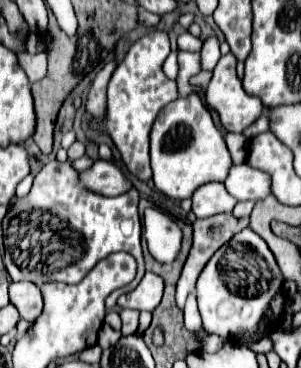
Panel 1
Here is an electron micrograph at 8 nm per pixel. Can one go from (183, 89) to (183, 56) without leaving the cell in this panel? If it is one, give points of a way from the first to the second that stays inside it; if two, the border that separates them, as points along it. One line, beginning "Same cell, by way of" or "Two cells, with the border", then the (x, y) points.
Same cell, by way of (185, 73)

